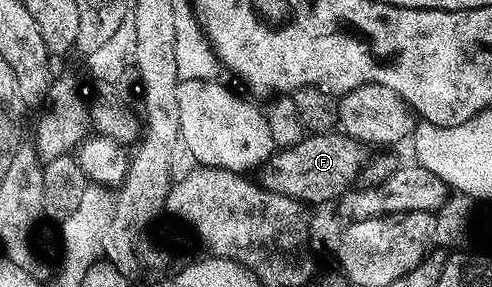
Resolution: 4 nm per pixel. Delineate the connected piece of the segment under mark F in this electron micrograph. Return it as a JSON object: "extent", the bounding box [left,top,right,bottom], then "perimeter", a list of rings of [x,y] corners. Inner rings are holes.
{"extent":[265,131,363,205],"perimeter":[[[339,131],[308,134],[297,144],[276,150],[267,165],[269,177],[265,185],[271,191],[281,192],[312,205],[325,205],[338,200],[344,192],[350,190],[352,181],[358,176],[363,164],[361,157],[362,142],[350,138]]]}

